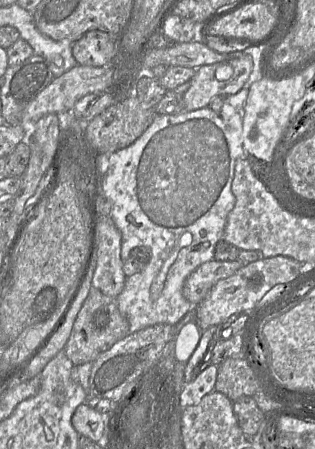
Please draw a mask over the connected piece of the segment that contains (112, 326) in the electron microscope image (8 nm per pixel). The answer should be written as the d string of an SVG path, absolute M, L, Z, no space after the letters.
M91 286L76 319L64 353L73 366L92 363L102 352L129 334L128 321L119 312L116 299Z

